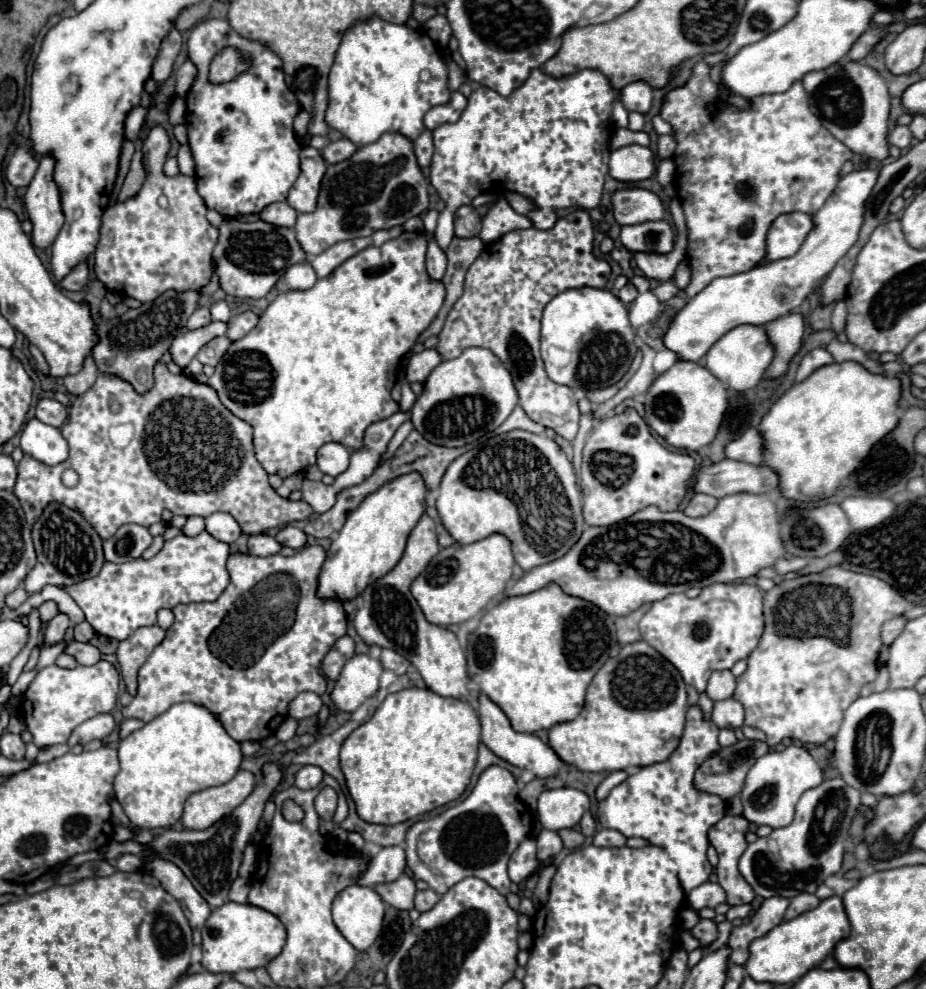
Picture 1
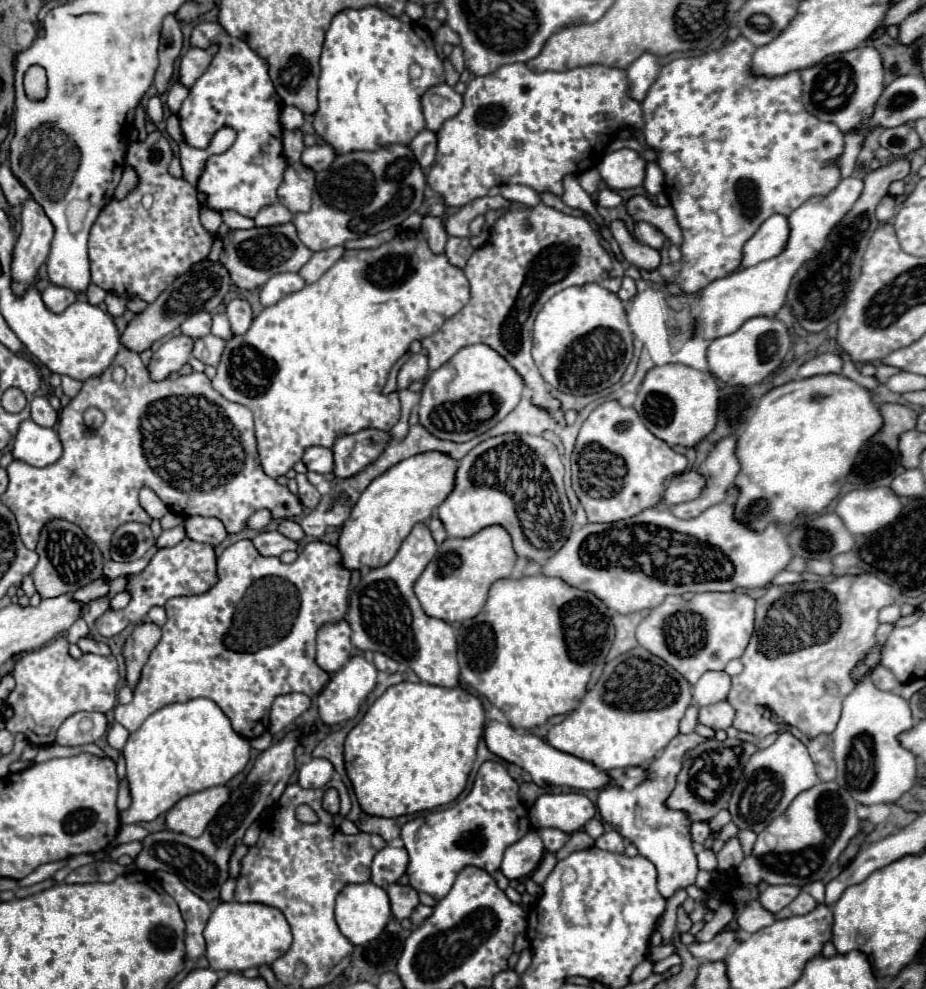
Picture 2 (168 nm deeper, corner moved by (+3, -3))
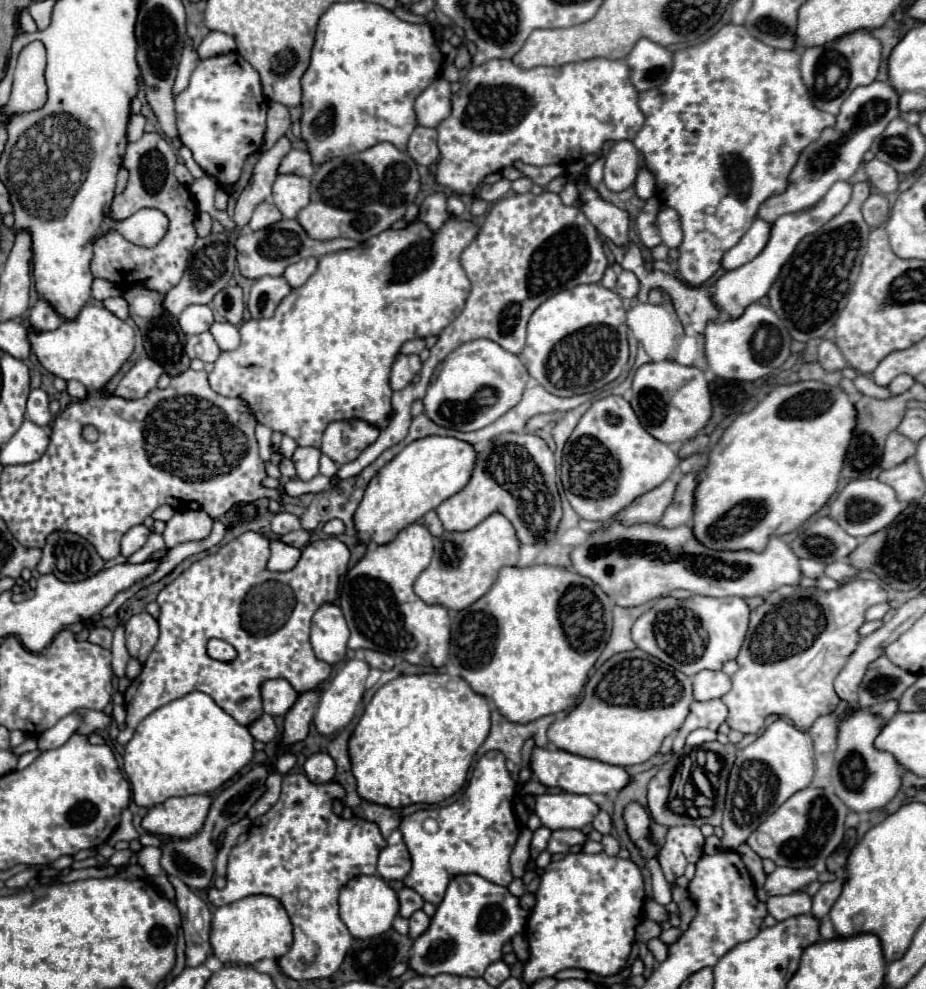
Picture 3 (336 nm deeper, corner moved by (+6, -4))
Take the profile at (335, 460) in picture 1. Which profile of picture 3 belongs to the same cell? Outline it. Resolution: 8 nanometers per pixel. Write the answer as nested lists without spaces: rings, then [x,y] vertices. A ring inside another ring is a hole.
[[[296,448],[292,454],[292,462],[296,468],[296,478],[300,480],[312,480],[318,474],[318,460],[320,460],[318,448]]]

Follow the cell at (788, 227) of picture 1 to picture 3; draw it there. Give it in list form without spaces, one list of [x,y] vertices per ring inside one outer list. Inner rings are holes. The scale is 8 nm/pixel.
[[[756,218],[754,224],[748,228],[748,232],[740,238],[740,242],[722,256],[722,262],[720,262],[722,268],[734,270],[754,260],[754,256],[758,256],[758,252],[762,252],[762,248],[766,246],[768,238],[770,238],[770,224]]]

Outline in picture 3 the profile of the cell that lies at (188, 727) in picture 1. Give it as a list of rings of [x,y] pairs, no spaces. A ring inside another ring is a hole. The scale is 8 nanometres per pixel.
[[[190,692],[146,716],[124,748],[124,772],[138,806],[156,806],[172,796],[210,794],[254,756],[248,728],[226,714],[208,694]]]

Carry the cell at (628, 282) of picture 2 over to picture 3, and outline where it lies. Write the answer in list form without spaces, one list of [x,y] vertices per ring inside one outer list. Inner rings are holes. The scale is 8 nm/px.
[[[618,270],[618,282],[616,282],[616,294],[620,298],[626,298],[626,300],[632,300],[640,290],[640,282],[636,278],[634,272],[628,272],[628,270]]]

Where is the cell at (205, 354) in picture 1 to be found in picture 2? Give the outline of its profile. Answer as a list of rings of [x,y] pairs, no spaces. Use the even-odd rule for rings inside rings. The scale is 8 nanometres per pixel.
[[[205,335],[205,337],[195,341],[195,347],[193,347],[191,355],[195,359],[199,359],[201,363],[205,363],[205,365],[217,367],[223,349],[225,349],[225,341],[223,339],[215,337],[215,335]]]

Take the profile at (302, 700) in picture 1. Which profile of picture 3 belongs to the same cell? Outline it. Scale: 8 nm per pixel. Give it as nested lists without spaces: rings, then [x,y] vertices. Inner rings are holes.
[[[284,678],[266,680],[260,686],[260,692],[262,692],[262,708],[270,716],[284,716],[298,698],[298,692]]]

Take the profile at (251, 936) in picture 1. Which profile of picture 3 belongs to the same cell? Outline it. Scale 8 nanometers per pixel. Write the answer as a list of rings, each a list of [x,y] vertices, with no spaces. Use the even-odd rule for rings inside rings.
[[[266,894],[246,896],[214,912],[210,944],[224,964],[254,964],[262,958],[280,958],[292,946],[292,922],[280,900]]]

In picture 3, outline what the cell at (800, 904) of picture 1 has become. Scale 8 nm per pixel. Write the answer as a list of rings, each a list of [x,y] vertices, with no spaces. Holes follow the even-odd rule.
[[[794,892],[794,894],[786,894],[786,896],[770,896],[766,906],[768,906],[768,912],[776,920],[788,920],[792,916],[810,914],[812,898],[806,892]]]

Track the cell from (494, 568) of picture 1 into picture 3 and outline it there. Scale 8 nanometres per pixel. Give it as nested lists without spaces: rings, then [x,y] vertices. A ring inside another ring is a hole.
[[[500,512],[490,514],[478,526],[466,532],[444,532],[434,540],[434,556],[430,566],[416,578],[414,592],[426,604],[442,604],[448,610],[462,610],[482,598],[494,584],[502,566],[518,564],[520,542],[516,530]]]

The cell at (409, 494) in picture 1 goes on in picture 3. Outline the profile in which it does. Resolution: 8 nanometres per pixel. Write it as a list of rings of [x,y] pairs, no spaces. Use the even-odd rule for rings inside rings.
[[[426,436],[420,440],[410,442],[392,462],[388,462],[368,484],[364,498],[358,506],[358,512],[354,516],[354,524],[358,532],[368,532],[372,536],[374,544],[388,544],[402,528],[406,528],[408,524],[414,524],[416,520],[420,520],[428,510],[438,508],[446,498],[454,496],[456,492],[460,492],[474,470],[474,462],[476,462],[476,450],[470,442],[458,440],[458,438],[450,438],[450,436]]]

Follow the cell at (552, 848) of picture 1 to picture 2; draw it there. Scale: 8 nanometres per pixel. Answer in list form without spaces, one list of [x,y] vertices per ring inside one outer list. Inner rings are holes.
[[[543,829],[543,831],[541,831],[543,847],[545,847],[545,851],[549,851],[549,853],[559,851],[559,849],[565,845],[567,839],[569,839],[569,835],[563,833],[563,831],[557,831],[557,829]]]

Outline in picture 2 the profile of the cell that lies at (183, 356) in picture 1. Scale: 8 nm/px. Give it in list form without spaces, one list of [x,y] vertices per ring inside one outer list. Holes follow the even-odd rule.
[[[179,335],[179,337],[165,341],[151,357],[151,363],[149,363],[151,379],[161,381],[161,379],[167,379],[169,375],[177,373],[187,363],[193,343],[195,343],[195,339],[191,339],[187,335]]]

